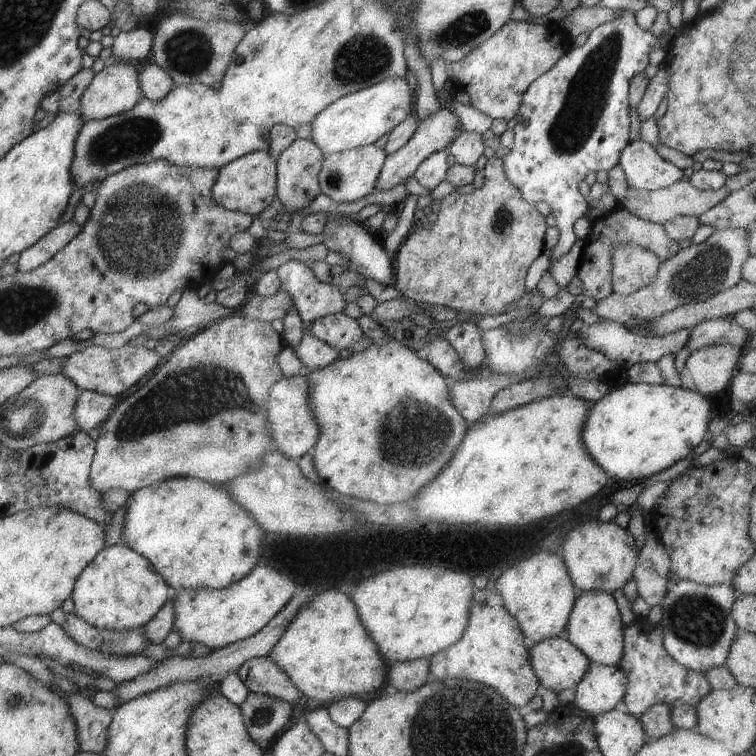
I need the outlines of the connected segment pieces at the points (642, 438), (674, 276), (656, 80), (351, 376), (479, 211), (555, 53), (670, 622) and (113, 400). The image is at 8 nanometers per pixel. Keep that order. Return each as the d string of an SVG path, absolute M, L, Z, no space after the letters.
M616 383L602 398L592 403L581 434L586 452L607 474L620 480L642 480L656 472L666 470L678 460L691 457L694 448L706 441L706 431L712 406L702 393L673 387L672 385L651 385L648 383Z
M748 228L718 229L702 243L692 243L688 248L680 249L676 256L663 261L656 280L648 286L628 296L612 293L609 297L599 300L592 312L600 319L610 319L624 325L629 318L650 322L679 306L704 302L719 292L732 288L743 279L742 265L752 255L749 251L748 236Z
M664 62L660 64L660 69L656 76L649 80L646 92L637 106L637 114L642 123L654 117L660 102L667 96L670 76L671 72Z
M389 339L384 345L372 344L366 349L353 353L348 358L338 358L326 366L305 372L309 384L309 407L318 423L320 434L316 444L311 450L312 460L317 473L322 479L322 485L332 487L336 492L354 498L374 501L381 505L410 502L413 496L440 473L442 467L447 465L449 458L454 454L456 447L464 438L468 428L467 420L453 407L450 398L449 385L446 377L440 374L424 357L418 356L404 343Z
M490 157L484 169L485 177L481 188L471 194L456 191L450 193L440 200L438 219L432 229L420 228L400 244L394 263L395 288L406 299L485 316L506 312L510 303L513 304L526 293L526 272L546 249L544 232L549 226L545 217L537 211L537 204L526 202L520 189L508 180L501 158Z
M510 19L500 27L500 30L496 31L496 34L493 34L471 53L469 52L460 62L449 64L447 67L452 68L453 74L450 77L456 80L457 92L466 90L471 96L474 108L491 116L493 119L504 118L509 122L517 114L522 104L522 96L532 82L541 74L548 72L558 62L558 59L568 52L564 48L564 42L560 41L560 39L562 37L558 32L547 29L545 25Z
M673 580L662 600L663 645L670 656L683 667L705 673L712 667L724 665L738 632L732 618L732 605L738 596L728 584L703 585L691 580Z
M81 390L75 406L79 430L98 428L112 414L118 402L120 402L118 396Z

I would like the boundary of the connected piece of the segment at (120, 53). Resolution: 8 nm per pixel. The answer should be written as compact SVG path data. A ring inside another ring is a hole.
M137 26L131 31L122 31L115 37L113 55L122 60L144 60L148 58L154 36L146 26Z

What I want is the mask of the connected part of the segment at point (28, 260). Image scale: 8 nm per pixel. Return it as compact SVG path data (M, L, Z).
M71 220L55 226L32 246L20 253L17 261L17 270L28 272L48 262L61 248L64 248L79 232L81 227Z

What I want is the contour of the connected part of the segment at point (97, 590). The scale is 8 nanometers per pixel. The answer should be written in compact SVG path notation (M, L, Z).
M119 542L104 547L78 575L71 599L74 612L99 629L125 631L143 627L170 600L171 588L142 554Z

